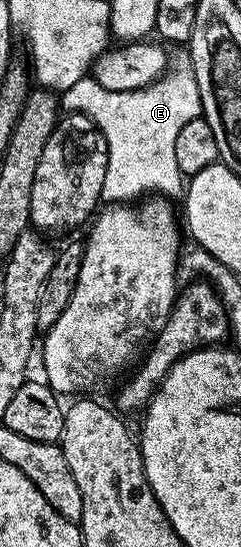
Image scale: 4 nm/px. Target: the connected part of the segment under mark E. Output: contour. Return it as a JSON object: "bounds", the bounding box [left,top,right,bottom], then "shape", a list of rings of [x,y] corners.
{"bounds":[102,60,202,204],"shape":[[[182,60],[182,62],[176,63],[175,66],[173,63],[173,65],[171,65],[169,67],[169,69],[167,69],[165,75],[163,77],[159,78],[157,82],[152,83],[151,86],[147,86],[145,90],[130,90],[130,91],[128,91],[126,94],[121,95],[120,102],[123,102],[122,110],[110,110],[106,114],[107,120],[110,122],[114,122],[114,123],[111,124],[110,130],[109,130],[109,126],[108,126],[108,129],[105,131],[106,143],[108,144],[108,172],[104,172],[104,188],[102,189],[103,199],[105,199],[105,201],[107,203],[110,203],[110,204],[122,204],[122,203],[125,203],[127,200],[134,200],[134,199],[130,199],[130,198],[138,198],[139,197],[138,199],[141,199],[143,196],[146,196],[146,195],[141,196],[141,194],[146,194],[149,192],[149,190],[155,190],[155,192],[158,193],[155,195],[165,196],[167,199],[174,200],[174,197],[176,197],[177,194],[179,197],[179,195],[181,195],[183,193],[183,190],[184,190],[184,175],[180,172],[180,168],[176,168],[176,135],[178,133],[180,133],[180,128],[184,128],[184,124],[188,124],[188,120],[196,120],[197,118],[202,117],[202,101],[200,100],[200,88],[196,84],[196,76],[194,75],[194,71],[191,70],[191,68],[190,68],[189,61]]]}

